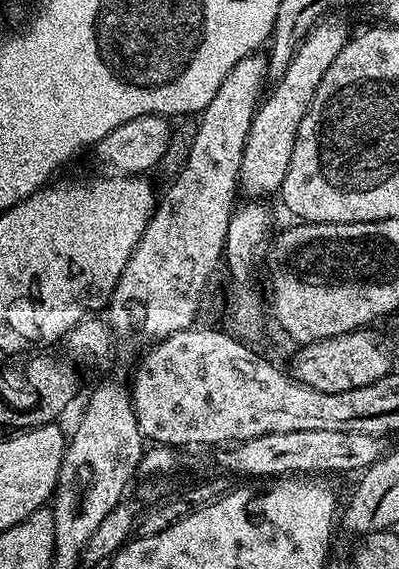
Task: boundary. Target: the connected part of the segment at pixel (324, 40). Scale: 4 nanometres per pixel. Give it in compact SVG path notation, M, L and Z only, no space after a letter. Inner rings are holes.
M327 17L316 23L315 28L303 39L303 44L295 50L293 61L289 61L289 69L279 79L274 80L275 87L264 94L259 108L249 129L249 137L245 141L245 149L241 157L238 186L247 197L267 197L282 188L285 173L289 173L289 161L293 161L293 145L297 141L297 129L301 129L301 121L317 93L317 85L321 85L321 77L325 77L329 65L337 61L337 53L341 53L347 44L349 32L341 20Z

